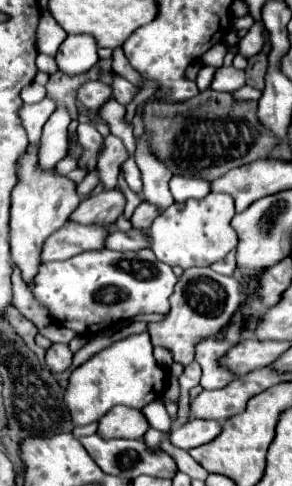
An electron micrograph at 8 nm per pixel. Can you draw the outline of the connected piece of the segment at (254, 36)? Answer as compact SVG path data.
M254 23L254 25L250 27L248 35L244 35L244 37L240 39L240 43L238 43L238 47L240 47L240 55L242 55L242 57L246 57L246 59L250 59L250 57L254 57L256 53L260 53L262 45L264 45L262 25Z

